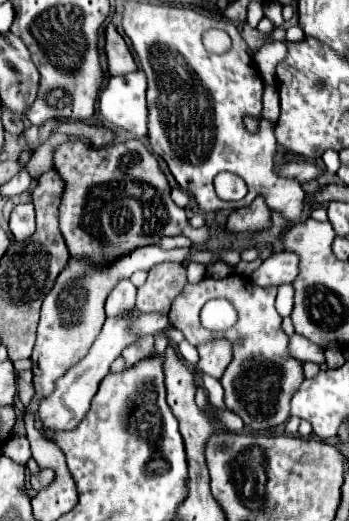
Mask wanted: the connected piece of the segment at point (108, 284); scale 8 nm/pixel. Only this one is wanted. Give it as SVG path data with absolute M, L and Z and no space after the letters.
M160 246L152 248L136 248L132 252L126 252L124 256L118 256L116 260L108 264L96 264L88 256L70 256L66 268L58 274L54 288L48 292L48 296L42 302L40 310L40 322L38 322L38 338L32 352L32 372L34 372L34 388L36 394L48 396L52 392L54 382L76 364L76 360L82 360L88 354L88 348L98 338L100 328L106 320L104 316L104 300L112 292L112 288L124 280L130 278L136 270L150 270L152 266L160 262L184 262L188 256L188 248L174 248L174 250L162 250Z

